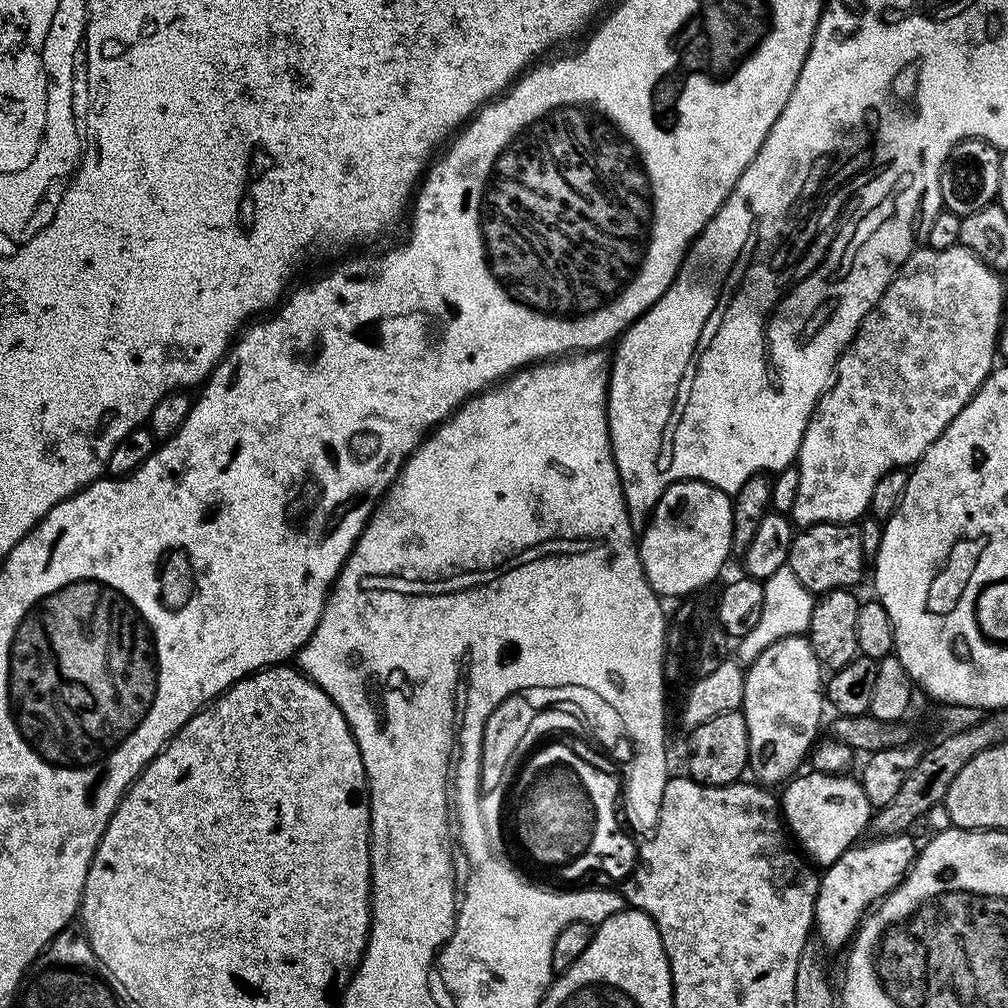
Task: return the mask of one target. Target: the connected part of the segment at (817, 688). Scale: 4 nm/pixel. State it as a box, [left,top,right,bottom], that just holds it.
[742,635,826,786]

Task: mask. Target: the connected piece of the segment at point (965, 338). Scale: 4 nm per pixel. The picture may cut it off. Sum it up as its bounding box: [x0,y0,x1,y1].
[790,246,1005,525]

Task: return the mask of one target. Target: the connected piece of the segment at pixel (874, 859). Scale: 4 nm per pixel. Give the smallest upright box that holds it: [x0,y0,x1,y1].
[814,834,918,949]

